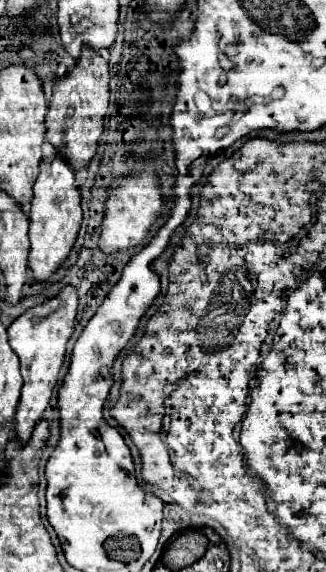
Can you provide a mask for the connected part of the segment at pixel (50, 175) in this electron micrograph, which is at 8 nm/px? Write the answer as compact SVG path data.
M51 155L41 161L41 171L33 187L35 197L31 199L31 211L29 211L29 239L31 239L31 251L29 251L29 267L33 269L33 277L37 281L47 281L49 275L65 261L69 255L77 231L83 219L81 213L81 197L79 189L75 185L75 171L63 163L61 155Z

